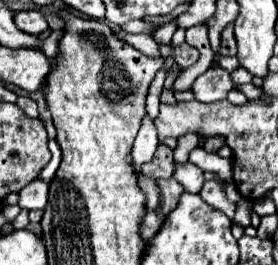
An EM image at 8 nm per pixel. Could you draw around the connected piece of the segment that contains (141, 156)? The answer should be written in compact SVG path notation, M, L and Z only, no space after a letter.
M144 117L142 127L140 127L136 141L134 141L134 151L132 151L132 169L134 169L136 177L142 175L142 165L152 159L156 147L158 147L156 127L148 117Z

